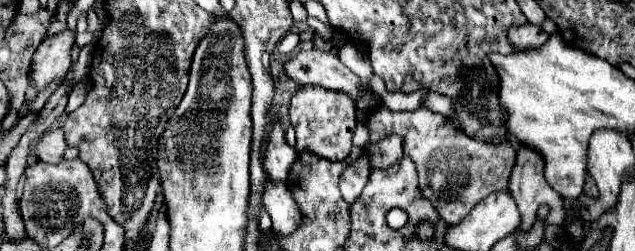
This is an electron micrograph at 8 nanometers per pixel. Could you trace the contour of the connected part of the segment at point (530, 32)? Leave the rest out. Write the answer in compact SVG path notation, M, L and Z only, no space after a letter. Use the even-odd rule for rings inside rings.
M526 24L526 26L512 26L508 30L508 40L516 50L526 50L526 48L538 48L548 40L548 34L536 26L536 24Z

